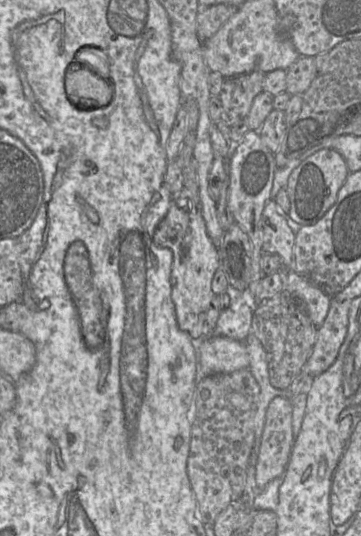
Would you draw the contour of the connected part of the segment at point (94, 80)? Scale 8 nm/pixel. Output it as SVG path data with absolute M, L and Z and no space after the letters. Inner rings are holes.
M82 64L70 66L66 79L68 97L86 98L88 102L88 94L96 94L96 89L110 90L105 100L105 102L110 102L113 97L113 88L109 79L101 78Z

